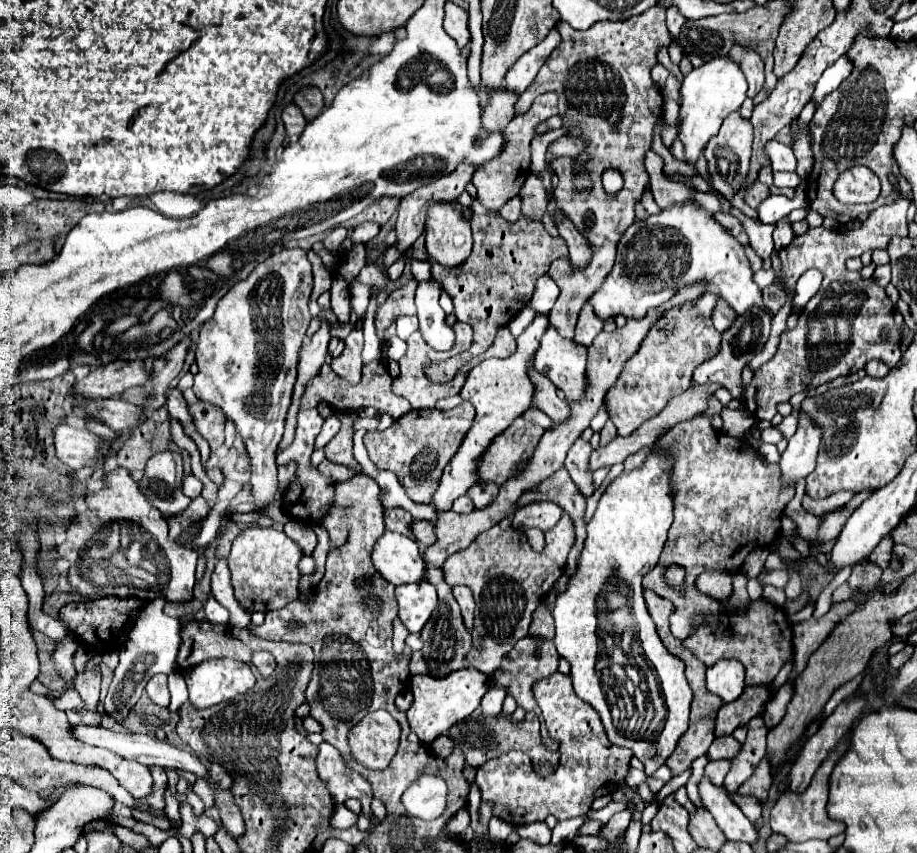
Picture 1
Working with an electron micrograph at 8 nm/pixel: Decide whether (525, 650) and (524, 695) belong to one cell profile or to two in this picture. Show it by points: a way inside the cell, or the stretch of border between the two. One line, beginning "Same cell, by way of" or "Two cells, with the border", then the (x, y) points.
Same cell, by way of (527, 669), (523, 679)

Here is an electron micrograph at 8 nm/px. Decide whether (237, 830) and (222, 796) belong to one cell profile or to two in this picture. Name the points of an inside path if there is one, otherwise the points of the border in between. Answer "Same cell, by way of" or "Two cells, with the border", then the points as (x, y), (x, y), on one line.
Same cell, by way of (224, 813)

